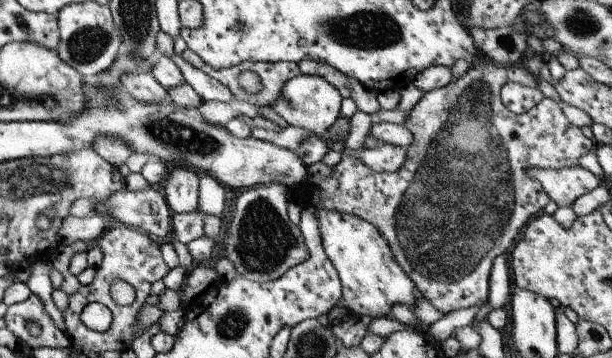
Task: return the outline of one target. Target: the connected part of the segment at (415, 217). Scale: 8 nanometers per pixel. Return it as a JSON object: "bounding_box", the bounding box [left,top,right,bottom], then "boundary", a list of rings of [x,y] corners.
{"bounding_box":[296,56,596,315],"boundary":[[[480,56],[477,64],[470,66],[457,80],[452,80],[450,84],[437,88],[437,90],[431,90],[427,94],[423,94],[419,101],[415,104],[411,110],[406,112],[403,121],[403,126],[411,132],[413,140],[411,144],[406,147],[405,160],[398,170],[393,172],[375,172],[365,165],[361,164],[355,156],[355,150],[345,148],[341,152],[341,160],[335,166],[331,167],[331,176],[323,178],[317,184],[300,184],[296,187],[301,193],[301,198],[309,198],[310,194],[320,193],[320,201],[317,202],[317,206],[321,208],[327,208],[327,210],[334,210],[339,214],[351,214],[351,216],[357,216],[361,220],[365,220],[369,225],[373,226],[379,235],[387,242],[393,259],[397,260],[397,264],[401,266],[401,270],[407,274],[415,288],[421,294],[421,297],[427,300],[437,312],[442,312],[444,315],[451,311],[465,309],[472,306],[481,306],[487,302],[487,292],[489,292],[489,274],[492,266],[492,261],[503,254],[512,242],[515,242],[515,236],[519,234],[523,224],[527,223],[527,220],[535,214],[539,214],[541,210],[546,206],[548,197],[546,196],[543,188],[539,185],[539,182],[535,178],[530,177],[528,171],[541,169],[561,169],[578,167],[578,160],[583,154],[587,154],[592,149],[595,149],[596,145],[592,139],[585,138],[581,134],[581,130],[573,124],[569,124],[567,118],[562,112],[562,105],[556,103],[543,102],[536,105],[533,109],[523,114],[515,115],[503,106],[500,102],[499,92],[507,82],[518,83],[530,88],[537,87],[537,80],[533,78],[533,74],[529,74],[527,69],[521,64],[513,66],[497,66],[493,62]]]}

